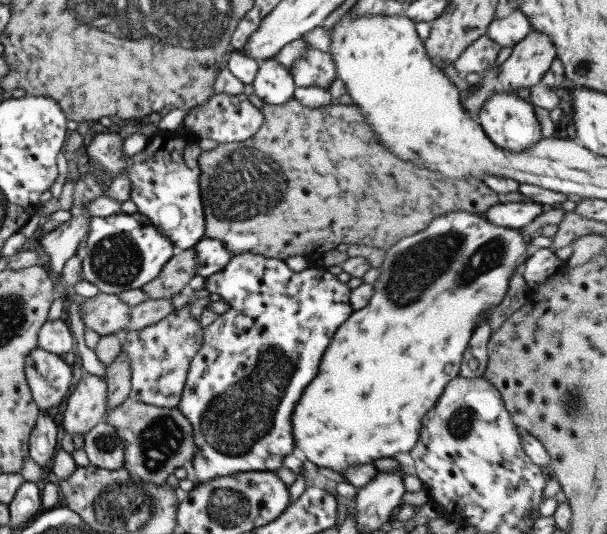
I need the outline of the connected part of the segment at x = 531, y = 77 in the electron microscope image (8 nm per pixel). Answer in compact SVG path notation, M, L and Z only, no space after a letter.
M531 30L519 42L511 46L511 53L505 61L499 64L493 64L484 72L481 72L479 83L469 85L473 88L471 93L465 92L463 94L463 108L467 110L467 114L476 119L481 104L493 94L493 92L507 92L507 94L514 94L517 88L529 88L533 84L540 83L541 77L551 66L551 62L556 58L555 46L549 40L549 36L545 36L543 32Z

